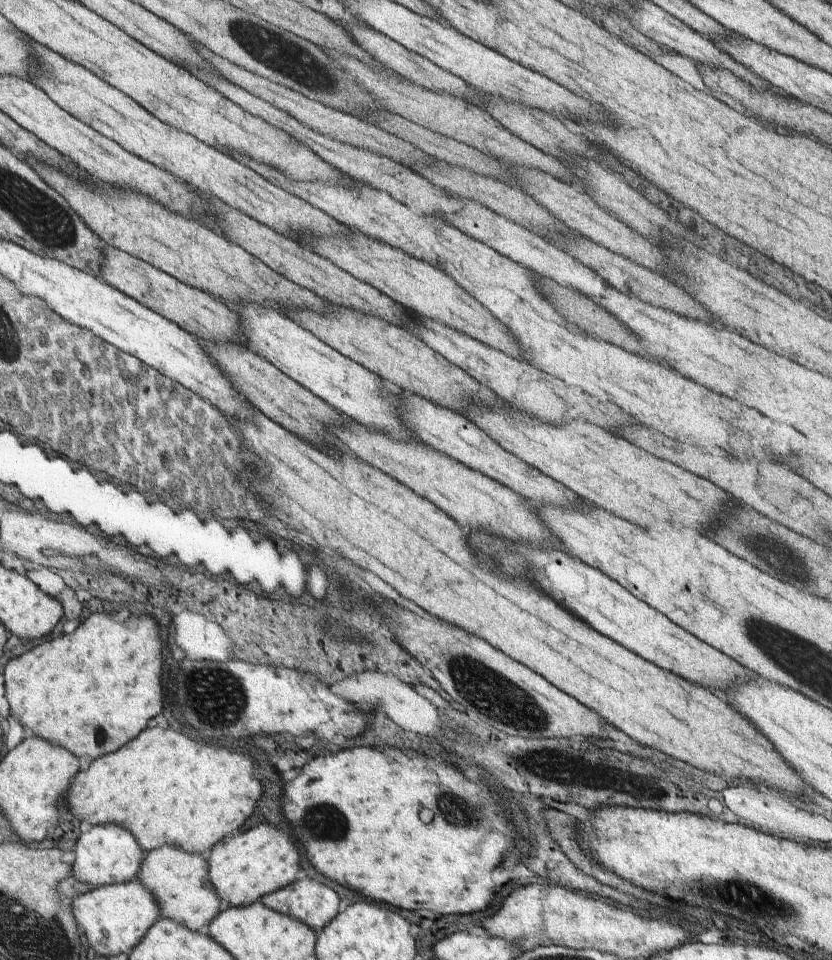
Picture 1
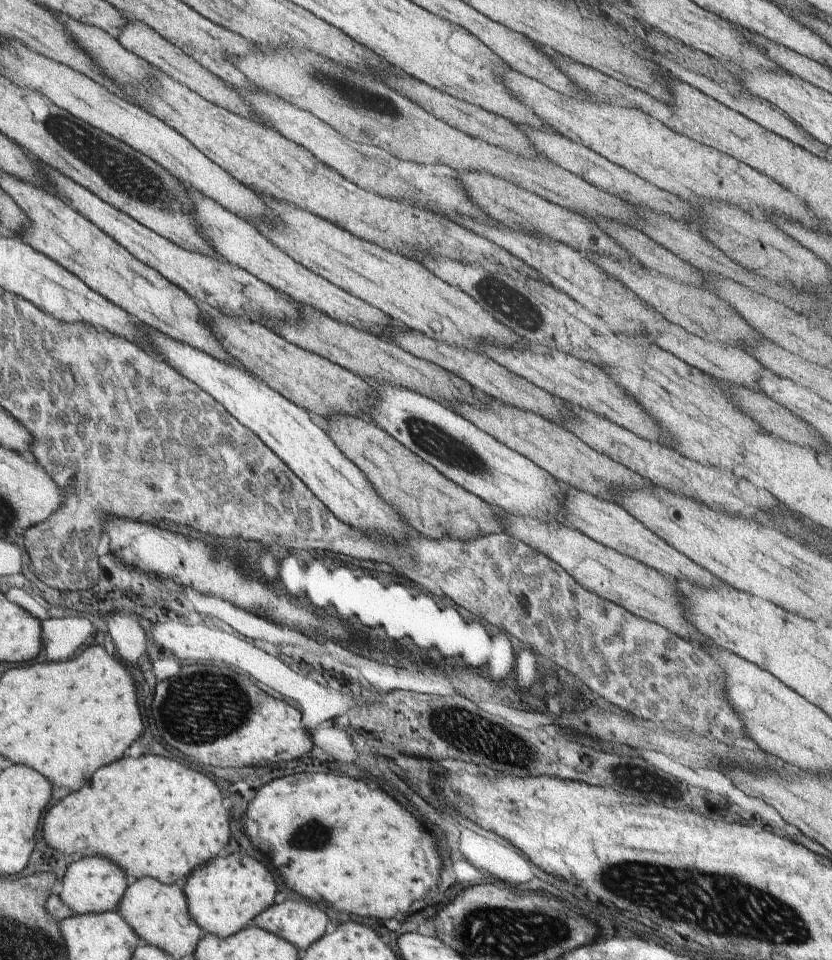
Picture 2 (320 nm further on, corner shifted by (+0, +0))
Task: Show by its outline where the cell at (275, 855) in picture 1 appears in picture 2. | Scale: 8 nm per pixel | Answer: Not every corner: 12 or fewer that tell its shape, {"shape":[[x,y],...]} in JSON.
{"shape":[[234,852],[183,890],[204,934],[227,939],[275,903],[262,862]]}

